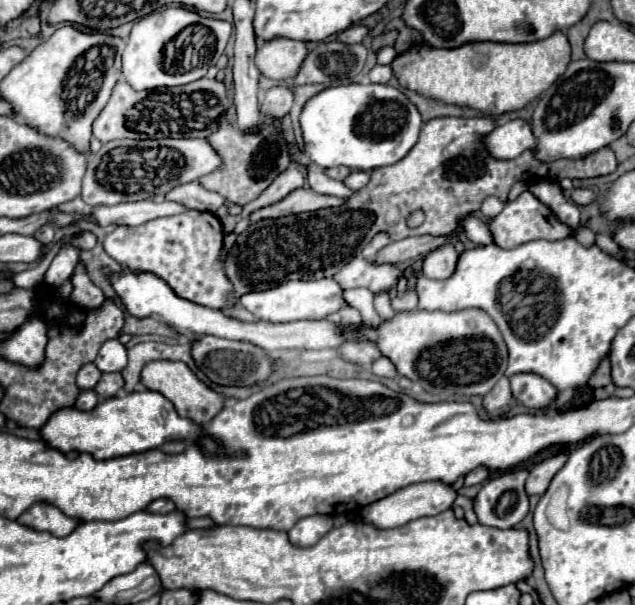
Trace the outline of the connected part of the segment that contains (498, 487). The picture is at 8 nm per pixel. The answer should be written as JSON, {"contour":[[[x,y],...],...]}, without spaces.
{"contour":[[[511,471],[487,481],[473,499],[473,511],[481,525],[511,529],[529,511],[529,499],[523,489],[527,471]]]}

